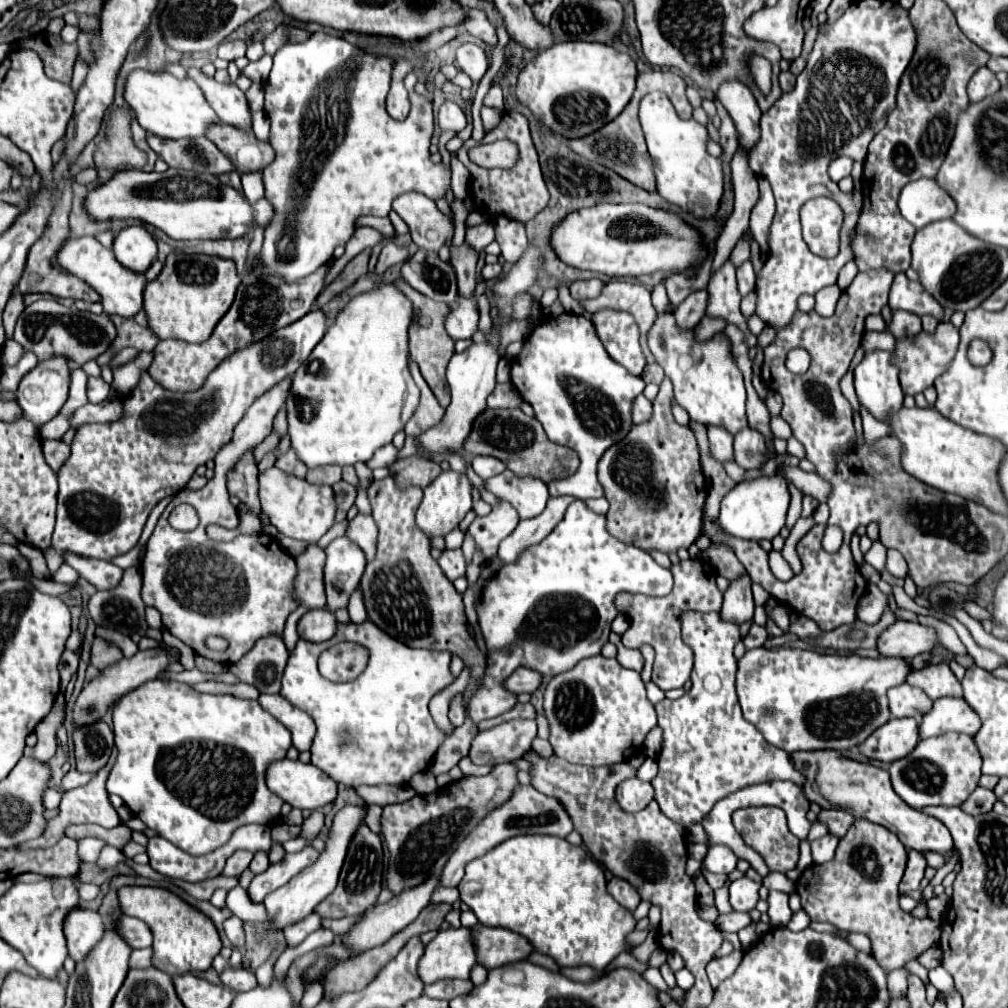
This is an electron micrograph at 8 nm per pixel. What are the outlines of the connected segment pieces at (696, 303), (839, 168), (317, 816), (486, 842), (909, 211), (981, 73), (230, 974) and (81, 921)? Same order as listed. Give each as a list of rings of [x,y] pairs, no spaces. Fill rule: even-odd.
[[[694,291],[690,297],[686,297],[686,301],[682,301],[676,309],[674,309],[674,319],[676,325],[684,331],[694,329],[700,319],[704,317],[704,309],[706,309],[706,301],[708,301],[708,293],[706,291]]]
[[[838,157],[838,159],[834,159],[830,163],[830,169],[828,169],[832,181],[840,181],[840,179],[848,177],[850,171],[852,171],[852,159],[850,157]]]
[[[314,811],[304,823],[302,823],[302,831],[300,837],[306,841],[306,845],[312,845],[312,841],[318,837],[320,829],[324,827],[324,815],[320,811]]]
[[[516,785],[514,793],[510,795],[510,801],[504,801],[498,809],[490,811],[478,829],[466,837],[458,849],[452,853],[450,861],[446,863],[444,871],[440,873],[440,885],[442,887],[458,887],[458,883],[464,877],[464,865],[480,855],[484,855],[488,849],[496,847],[498,843],[516,837],[516,835],[526,835],[526,833],[544,833],[544,835],[556,835],[556,837],[566,837],[574,825],[570,823],[570,815],[566,813],[566,807],[556,799],[556,797],[546,797],[544,793],[538,793],[532,785]]]
[[[934,179],[910,181],[898,199],[900,213],[916,229],[922,229],[934,221],[950,219],[956,211],[952,197],[948,197]]]
[[[982,67],[974,73],[974,77],[968,83],[968,97],[972,103],[976,103],[976,101],[982,101],[982,99],[994,95],[1000,87],[1002,85],[998,83],[996,75],[988,67]]]
[[[226,969],[220,973],[220,979],[226,987],[230,987],[236,993],[250,991],[250,989],[254,989],[254,985],[258,985],[254,973],[246,971],[246,969]]]
[[[78,907],[66,917],[64,933],[66,933],[70,957],[78,963],[84,961],[90,949],[94,949],[94,945],[102,939],[104,921],[98,913]]]

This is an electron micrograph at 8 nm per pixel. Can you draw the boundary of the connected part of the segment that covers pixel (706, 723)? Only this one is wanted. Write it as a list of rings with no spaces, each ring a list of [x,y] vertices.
[[[684,613],[682,621],[682,639],[694,651],[694,669],[692,669],[692,689],[676,699],[664,699],[656,705],[658,727],[662,727],[662,751],[658,755],[658,775],[652,779],[656,791],[656,801],[666,817],[682,825],[684,829],[710,813],[716,801],[722,797],[754,783],[772,781],[772,779],[790,779],[798,785],[806,783],[806,775],[794,767],[792,757],[774,745],[770,745],[762,733],[742,717],[738,697],[736,697],[736,669],[738,661],[734,657],[734,645],[740,641],[740,631],[734,623],[720,619],[720,613],[702,613],[700,619],[694,619],[694,613]]]

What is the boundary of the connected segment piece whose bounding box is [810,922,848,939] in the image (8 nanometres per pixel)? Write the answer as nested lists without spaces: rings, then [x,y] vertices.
[[[811,922],[810,928],[817,932],[836,934],[838,937],[842,937],[842,939],[848,937],[846,931],[840,931],[840,929],[836,929],[836,927],[828,923]]]

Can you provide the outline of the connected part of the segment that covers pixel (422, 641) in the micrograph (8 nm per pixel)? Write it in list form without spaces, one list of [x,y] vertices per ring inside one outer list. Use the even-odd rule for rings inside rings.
[[[386,477],[372,481],[368,487],[368,499],[372,505],[372,517],[378,525],[378,551],[374,561],[366,565],[360,581],[368,619],[374,621],[374,625],[378,625],[378,629],[382,629],[386,635],[402,641],[408,647],[448,651],[450,655],[458,655],[470,669],[470,681],[462,693],[466,721],[460,729],[454,729],[454,733],[438,749],[438,755],[430,761],[430,771],[434,775],[448,773],[462,757],[468,755],[472,739],[478,735],[478,725],[468,717],[468,705],[470,695],[474,695],[482,683],[486,657],[476,649],[476,643],[468,631],[462,595],[454,589],[436,559],[430,555],[430,539],[426,533],[416,527],[414,515],[422,501],[422,489],[416,485],[400,487],[394,477]]]

